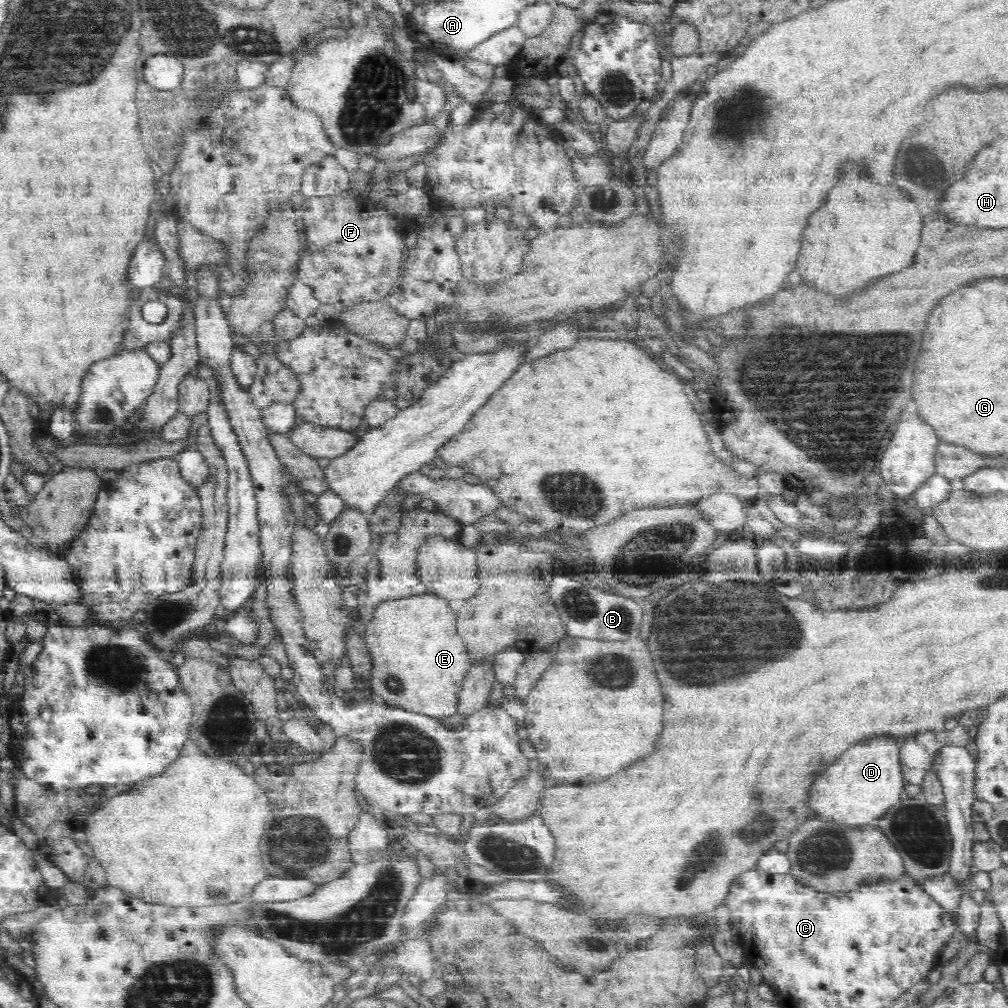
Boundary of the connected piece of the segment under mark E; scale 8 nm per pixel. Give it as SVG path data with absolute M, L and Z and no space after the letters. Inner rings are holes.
M434 594L384 602L367 624L364 641L371 659L368 691L376 699L435 719L459 712L459 696L472 658L467 643L458 636L456 614L448 602Z

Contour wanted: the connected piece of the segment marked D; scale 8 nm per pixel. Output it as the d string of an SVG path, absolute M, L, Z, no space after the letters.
M884 733L850 746L818 778L826 782L816 782L816 786L812 786L814 796L808 808L812 806L812 812L828 814L824 819L836 818L838 822L852 822L854 826L875 822L904 796L903 742L903 738Z

